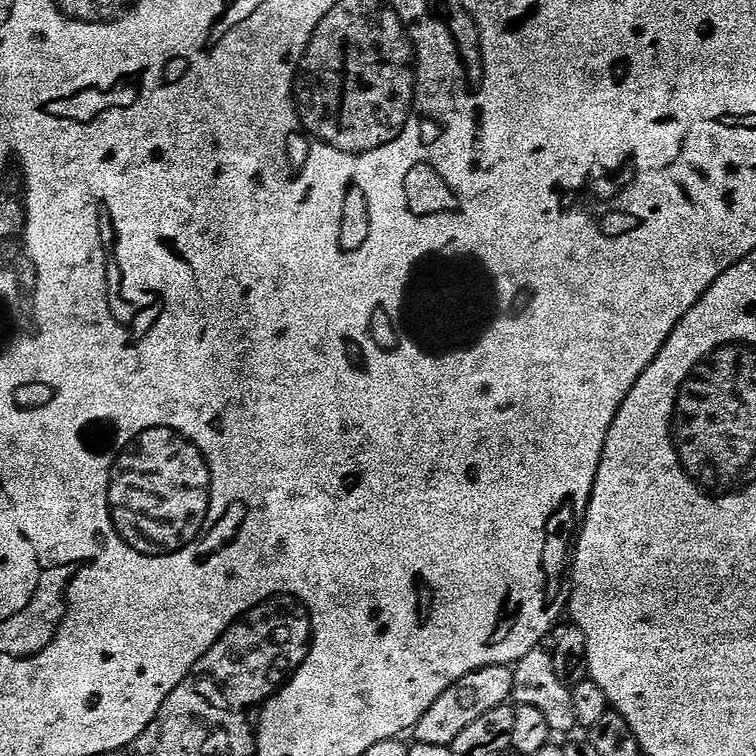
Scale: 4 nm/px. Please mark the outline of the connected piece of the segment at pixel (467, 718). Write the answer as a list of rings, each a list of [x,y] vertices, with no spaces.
[[[507,664],[486,666],[482,670],[474,670],[458,678],[458,682],[454,682],[454,686],[450,686],[450,690],[446,690],[446,694],[442,694],[438,702],[434,702],[430,710],[426,710],[426,714],[422,714],[414,729],[415,743],[451,746],[454,738],[458,738],[458,734],[462,734],[462,730],[466,730],[470,722],[475,722],[477,718],[482,718],[482,714],[494,710],[494,706],[509,703],[512,700],[513,690],[514,674]]]

